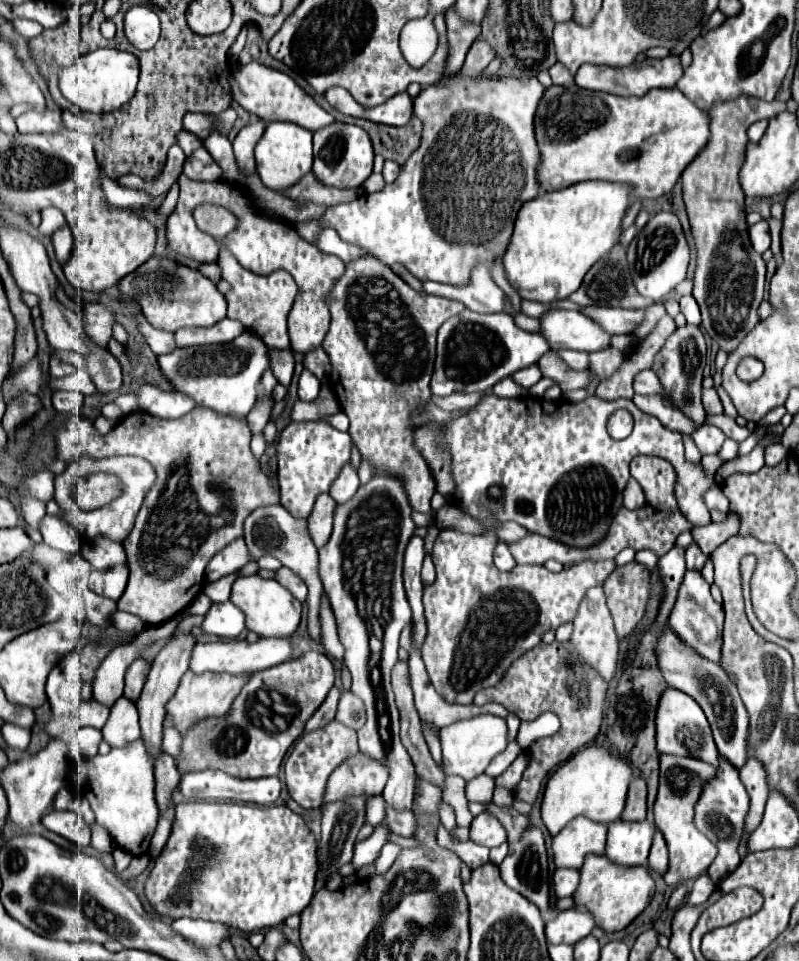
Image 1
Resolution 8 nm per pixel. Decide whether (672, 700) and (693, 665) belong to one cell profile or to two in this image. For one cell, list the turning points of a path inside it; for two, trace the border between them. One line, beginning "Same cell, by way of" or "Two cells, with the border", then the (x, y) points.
Two cells, with the border (668, 686), (687, 693), (701, 706), (701, 709), (703, 709), (707, 716), (713, 739), (717, 749), (720, 751), (720, 755)

